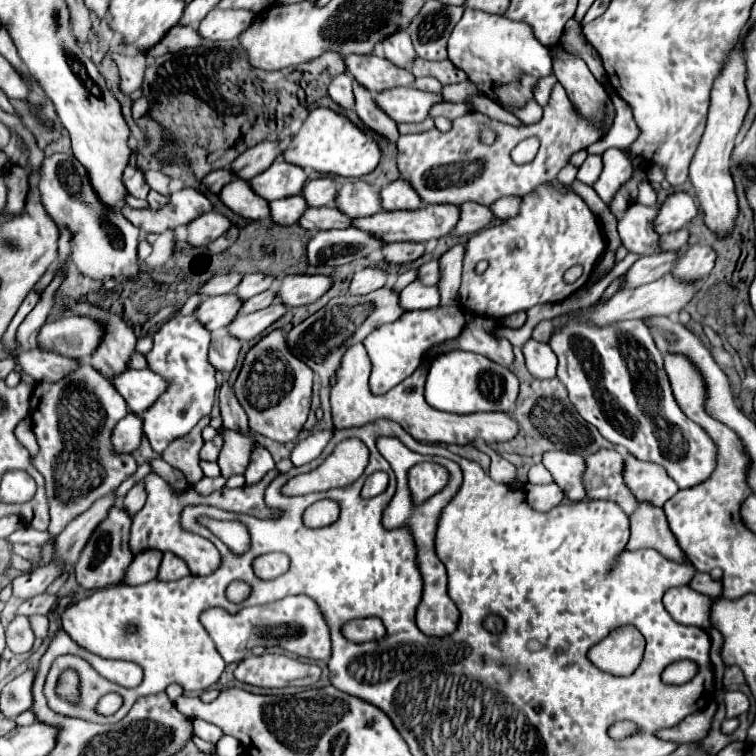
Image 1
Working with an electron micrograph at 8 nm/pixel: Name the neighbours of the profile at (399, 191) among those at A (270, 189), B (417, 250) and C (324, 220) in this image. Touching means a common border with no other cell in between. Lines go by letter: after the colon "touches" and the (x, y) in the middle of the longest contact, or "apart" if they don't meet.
A: apart
B: apart
C: apart

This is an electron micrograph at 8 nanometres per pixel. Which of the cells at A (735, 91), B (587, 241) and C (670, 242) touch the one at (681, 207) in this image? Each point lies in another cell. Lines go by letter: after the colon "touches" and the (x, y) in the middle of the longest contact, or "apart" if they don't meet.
A: touches (698, 203)
B: apart
C: touches (675, 230)

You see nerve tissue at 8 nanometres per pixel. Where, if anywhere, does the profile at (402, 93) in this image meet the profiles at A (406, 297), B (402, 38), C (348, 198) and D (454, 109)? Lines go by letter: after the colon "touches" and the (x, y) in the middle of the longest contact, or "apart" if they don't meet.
A: apart
B: apart
C: apart
D: touches (433, 106)

